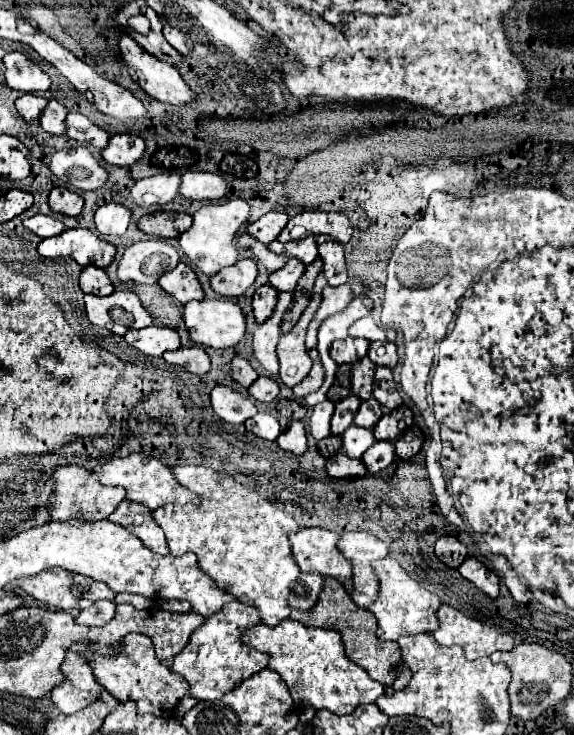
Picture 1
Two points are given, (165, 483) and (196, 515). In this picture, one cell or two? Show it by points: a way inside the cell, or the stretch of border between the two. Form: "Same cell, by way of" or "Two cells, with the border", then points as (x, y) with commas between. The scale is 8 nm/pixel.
Two cells, with the border (153, 511), (169, 503), (186, 505), (201, 502), (199, 495), (192, 489), (182, 486), (176, 480), (176, 477), (173, 475), (173, 467)

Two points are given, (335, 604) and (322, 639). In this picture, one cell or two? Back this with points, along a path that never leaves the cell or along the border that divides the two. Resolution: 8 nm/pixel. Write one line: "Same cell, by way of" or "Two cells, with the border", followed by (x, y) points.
Two cells, with the border (290, 617), (292, 620), (300, 622), (300, 624), (307, 627), (320, 627), (339, 632), (342, 635), (342, 642), (344, 643), (348, 658), (355, 662)

